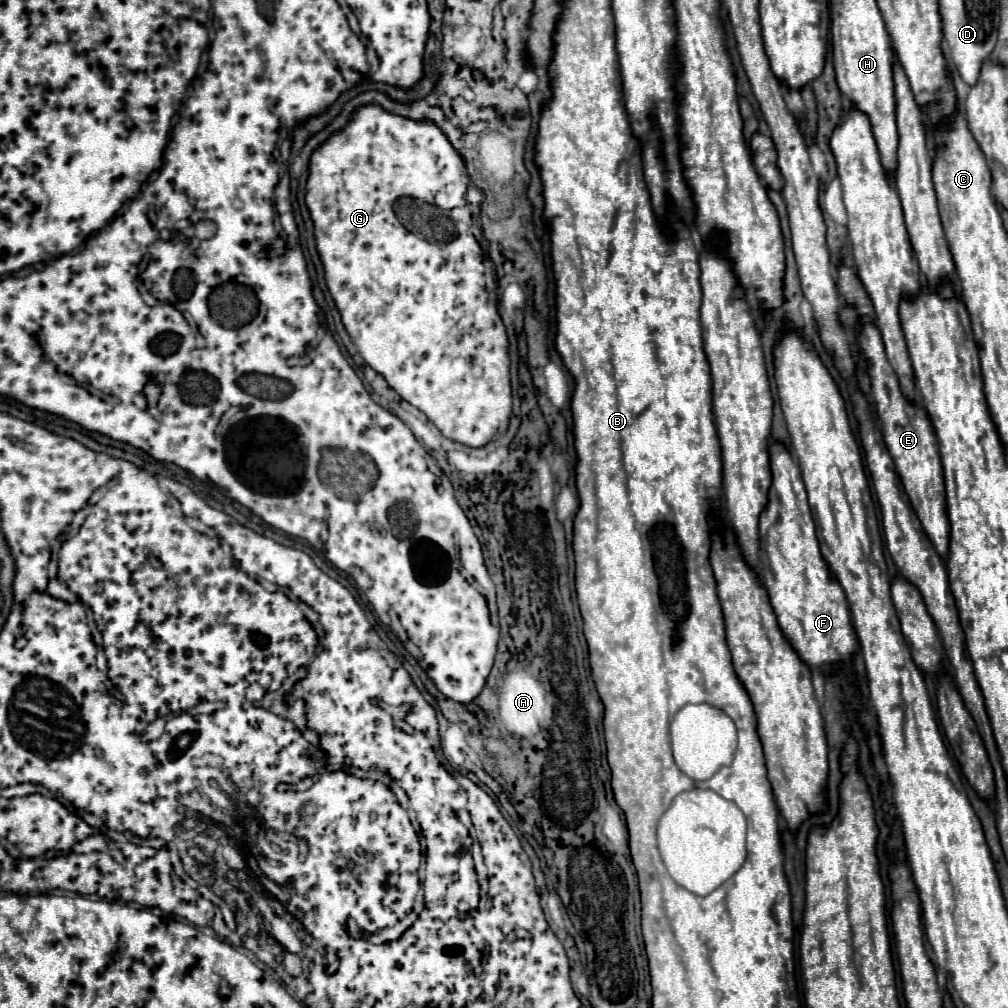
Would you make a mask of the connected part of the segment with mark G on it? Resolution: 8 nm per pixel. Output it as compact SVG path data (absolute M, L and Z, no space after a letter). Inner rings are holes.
M366 103L366 105L360 105L352 115L350 115L350 121L346 127L342 127L340 131L332 133L326 141L322 141L312 157L310 157L310 165L308 165L308 181L306 181L306 205L310 209L310 217L312 217L312 223L314 223L314 237L316 237L316 251L320 255L320 261L324 265L324 279L328 281L328 291L340 311L340 317L342 317L342 323L352 339L352 343L358 347L358 353L364 357L364 361L376 371L380 373L386 383L404 399L408 401L410 405L414 405L416 409L420 409L438 429L444 437L452 439L452 441L458 441L462 445L468 445L468 447L484 447L492 437L496 437L498 431L506 431L508 429L508 423L510 423L510 415L512 415L512 387L510 387L510 363L508 363L508 335L506 335L506 327L502 323L502 317L498 313L498 279L496 279L496 271L494 265L492 265L491 259L488 259L484 255L484 249L480 247L480 243L476 241L480 233L480 201L470 201L468 199L468 173L466 173L466 165L464 165L464 159L462 155L452 147L452 143L448 141L446 133L430 119L422 119L422 121L414 121L414 119L408 119L408 117L402 117L402 115L394 115L394 113L388 113L384 111L382 107L378 107L376 103Z

